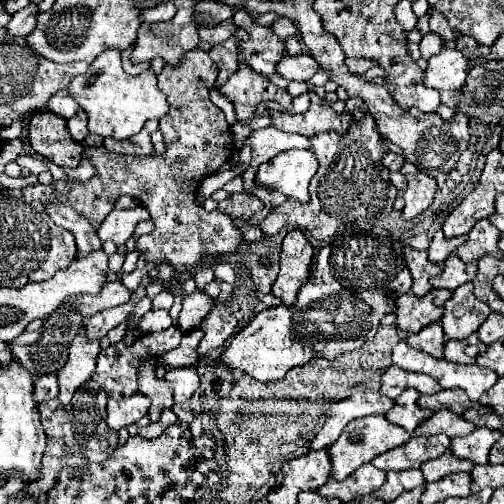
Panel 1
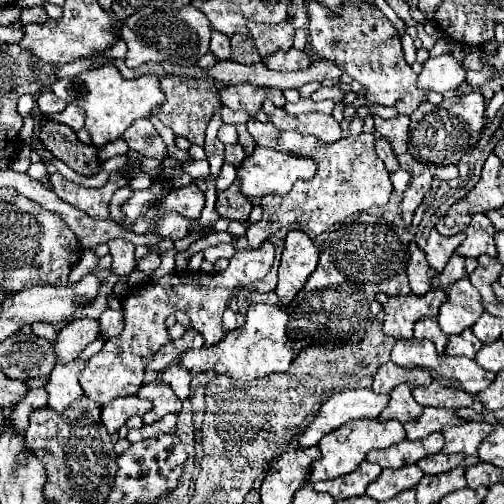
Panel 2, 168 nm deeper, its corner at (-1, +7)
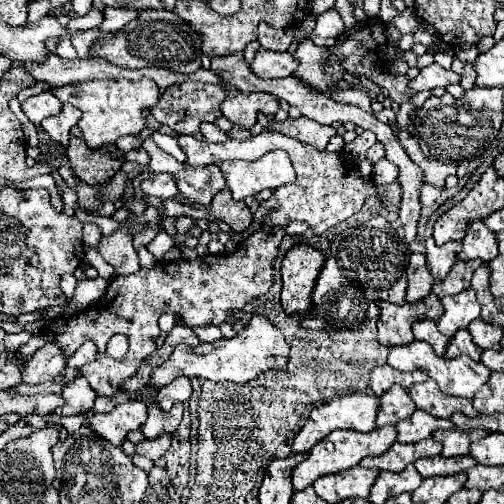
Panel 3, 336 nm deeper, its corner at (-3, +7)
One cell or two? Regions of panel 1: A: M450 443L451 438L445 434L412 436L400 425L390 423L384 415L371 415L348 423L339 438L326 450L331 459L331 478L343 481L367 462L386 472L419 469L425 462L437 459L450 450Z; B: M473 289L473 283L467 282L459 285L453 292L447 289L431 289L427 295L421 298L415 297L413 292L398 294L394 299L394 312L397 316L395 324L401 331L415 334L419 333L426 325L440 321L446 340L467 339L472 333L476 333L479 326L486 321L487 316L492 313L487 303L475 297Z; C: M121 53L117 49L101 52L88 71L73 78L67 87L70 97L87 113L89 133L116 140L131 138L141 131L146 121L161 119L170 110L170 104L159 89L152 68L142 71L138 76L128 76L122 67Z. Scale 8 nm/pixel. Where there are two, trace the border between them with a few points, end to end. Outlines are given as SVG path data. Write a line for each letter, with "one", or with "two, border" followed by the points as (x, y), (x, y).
A: two, border (412, 436), (403, 444), (381, 452), (369, 461)
B: two, border (452, 292), (442, 305), (443, 309), (440, 320)
C: one

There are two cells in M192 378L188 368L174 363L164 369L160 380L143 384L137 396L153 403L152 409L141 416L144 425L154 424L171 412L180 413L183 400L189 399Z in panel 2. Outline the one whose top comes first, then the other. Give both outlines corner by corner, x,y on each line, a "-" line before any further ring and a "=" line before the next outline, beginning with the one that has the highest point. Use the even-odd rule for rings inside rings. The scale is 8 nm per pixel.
179,363
170,364
160,374
160,380
170,385
170,388
172,388
172,391
180,401
189,399
192,378
193,375
190,373
190,370
=
161,380
143,384
137,396
153,403
152,409
141,416
144,425
154,424
171,412
180,413
183,405
183,401
174,394
170,385

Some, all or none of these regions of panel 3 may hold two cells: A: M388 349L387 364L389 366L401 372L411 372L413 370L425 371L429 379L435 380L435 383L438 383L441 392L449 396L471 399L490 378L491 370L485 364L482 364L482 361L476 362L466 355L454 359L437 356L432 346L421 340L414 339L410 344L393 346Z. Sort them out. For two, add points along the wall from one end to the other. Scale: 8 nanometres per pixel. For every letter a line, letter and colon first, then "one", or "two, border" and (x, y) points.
A: one

